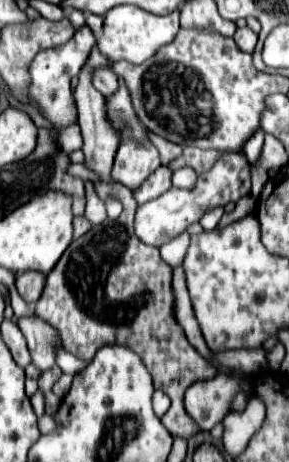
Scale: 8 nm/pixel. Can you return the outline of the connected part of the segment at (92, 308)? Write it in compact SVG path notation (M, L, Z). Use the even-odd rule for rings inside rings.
M97 183L95 191L99 191L101 199L107 199L107 195L115 195L123 203L123 213L115 221L103 221L97 227L91 227L81 239L75 239L63 257L59 259L59 265L53 267L53 271L47 275L47 285L41 295L41 299L35 303L35 313L43 319L47 319L61 335L63 345L69 353L73 353L79 359L91 361L93 355L103 345L123 345L135 351L147 371L153 377L155 389L165 391L171 397L171 409L161 417L163 425L171 435L181 435L189 439L193 433L199 431L197 423L183 411L183 393L185 389L199 379L213 379L219 371L203 359L195 347L187 341L183 327L175 321L175 297L171 287L171 267L163 263L159 257L159 249L149 247L139 241L139 237L133 231L133 217L137 211L137 201L133 199L133 193L127 191L121 183Z

